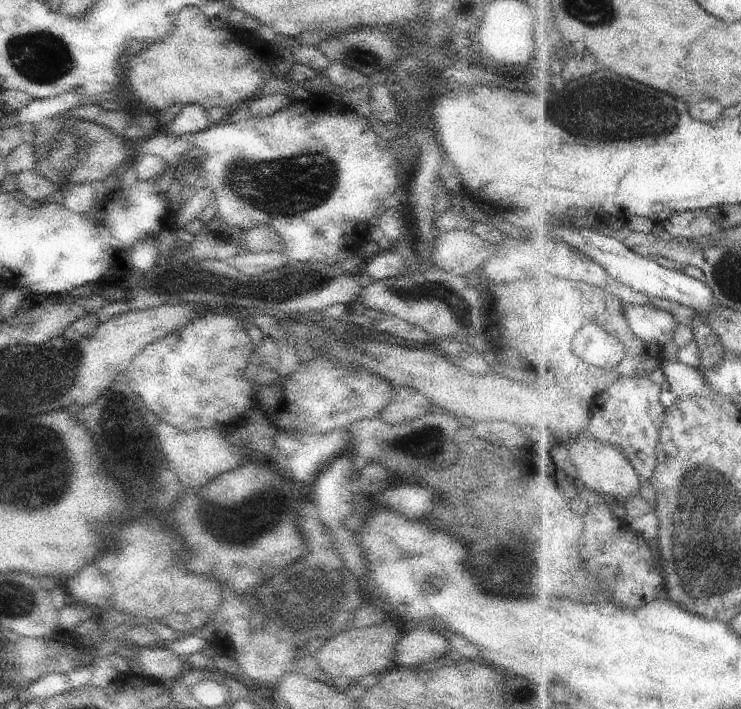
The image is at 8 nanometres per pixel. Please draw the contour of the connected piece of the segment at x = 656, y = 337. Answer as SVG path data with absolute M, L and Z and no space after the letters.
M627 303L626 318L634 332L644 340L658 343L660 347L670 340L674 340L674 333L680 323L665 309L655 307L653 304L636 306Z

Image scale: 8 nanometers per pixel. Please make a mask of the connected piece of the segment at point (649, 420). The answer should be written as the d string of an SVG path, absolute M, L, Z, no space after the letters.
M620 376L594 400L594 420L590 432L602 442L620 447L644 480L651 479L659 465L657 448L666 416L666 407L660 400L662 388L662 383L656 383L650 377Z

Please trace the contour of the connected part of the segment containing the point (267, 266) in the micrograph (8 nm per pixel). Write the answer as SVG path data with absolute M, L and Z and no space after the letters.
M244 250L238 253L230 263L246 276L258 276L267 272L274 272L274 270L280 270L280 268L288 266L289 261L289 255L286 252L253 253L249 250Z

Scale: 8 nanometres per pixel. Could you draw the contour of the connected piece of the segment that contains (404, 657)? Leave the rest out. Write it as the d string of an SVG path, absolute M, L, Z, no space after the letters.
M408 626L410 630L403 635L396 646L397 666L418 668L452 652L449 640L443 632L428 626Z

